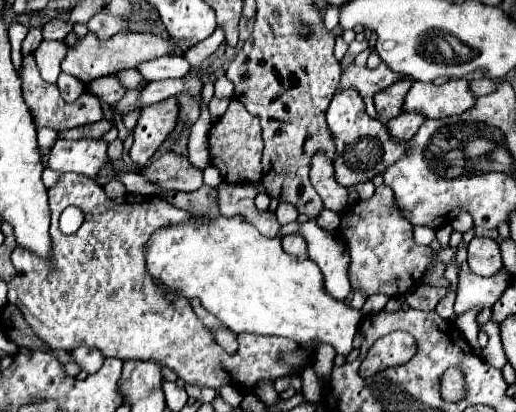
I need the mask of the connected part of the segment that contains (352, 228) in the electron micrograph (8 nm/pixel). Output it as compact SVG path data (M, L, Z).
M379 186L375 188L375 194L369 202L357 202L346 207L341 213L338 231L341 232L342 240L347 244L351 256L351 288L363 290L365 296L377 292L383 292L387 296L407 294L413 288L413 284L419 282L431 256L435 256L437 262L445 264L449 264L455 256L455 248L449 246L437 252L433 252L431 248L417 246L413 242L413 226L397 212L393 200L393 192L387 186Z

